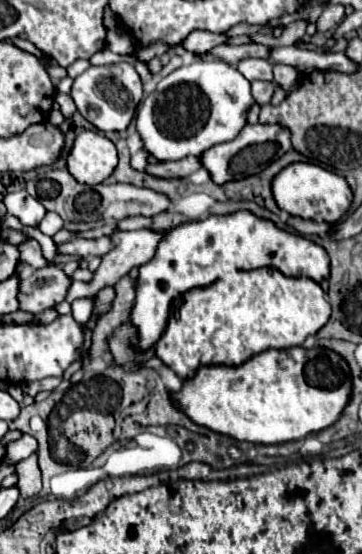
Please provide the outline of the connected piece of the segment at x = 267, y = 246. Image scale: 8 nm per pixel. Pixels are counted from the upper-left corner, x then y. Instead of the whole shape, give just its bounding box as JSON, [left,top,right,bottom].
[131,211,329,349]

